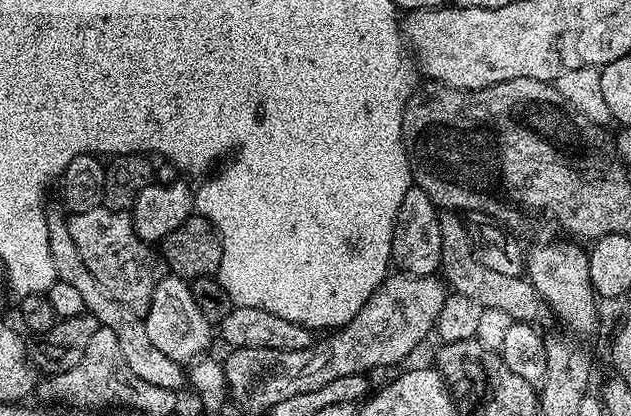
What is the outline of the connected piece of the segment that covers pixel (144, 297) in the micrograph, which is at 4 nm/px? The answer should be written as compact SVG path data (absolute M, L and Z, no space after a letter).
M102 206L98 208L94 208L93 210L85 210L84 212L74 213L68 219L67 225L69 226L69 234L73 236L73 243L77 246L77 251L81 254L81 260L84 262L85 266L88 268L90 274L93 274L93 277L97 278L98 282L101 282L105 290L111 295L113 298L118 300L119 302L125 303L126 306L129 306L137 313L143 314L146 313L147 308L151 305L151 299L153 298L153 290L155 289L155 281L157 279L157 273L155 273L155 260L157 264L157 256L151 253L152 245L148 243L148 241L143 240L135 233L135 227L133 226L133 222L131 221L130 215L126 211L116 210L113 208L104 208Z

